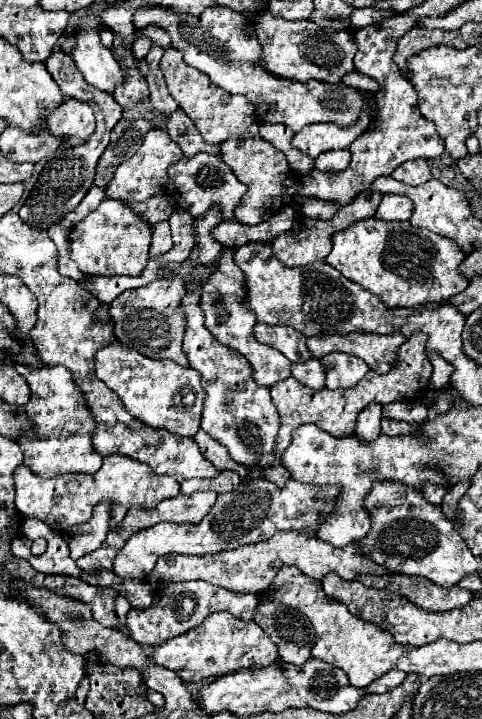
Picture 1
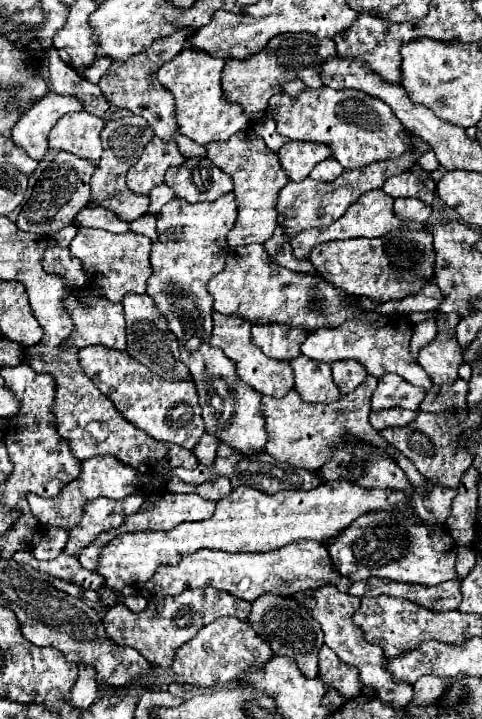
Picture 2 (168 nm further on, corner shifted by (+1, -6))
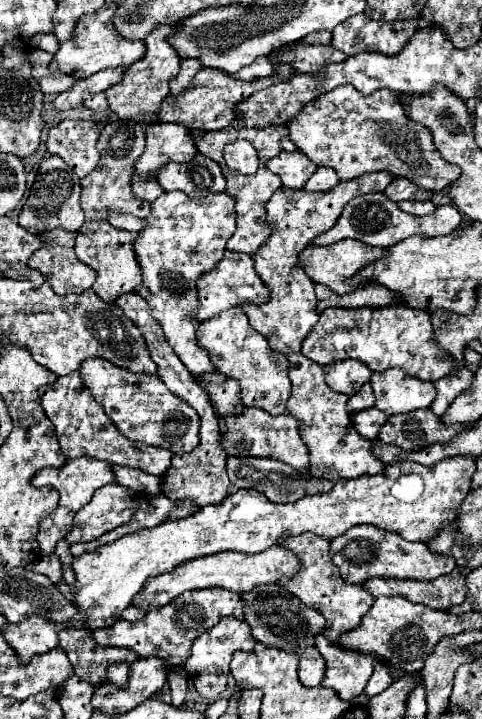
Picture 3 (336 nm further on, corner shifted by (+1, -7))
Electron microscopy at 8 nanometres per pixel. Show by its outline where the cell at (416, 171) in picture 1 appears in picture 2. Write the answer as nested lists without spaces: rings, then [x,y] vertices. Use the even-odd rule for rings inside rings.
[[[416,164],[410,170],[388,178],[388,182],[384,182],[382,190],[392,196],[392,198],[418,198],[424,204],[432,204],[434,194],[436,194],[436,184],[434,180]]]

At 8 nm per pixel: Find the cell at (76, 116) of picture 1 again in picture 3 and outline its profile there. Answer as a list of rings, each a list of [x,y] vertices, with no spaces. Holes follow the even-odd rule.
[[[60,121],[48,131],[46,149],[58,155],[82,179],[98,165],[100,153],[96,141],[100,127],[94,121]]]

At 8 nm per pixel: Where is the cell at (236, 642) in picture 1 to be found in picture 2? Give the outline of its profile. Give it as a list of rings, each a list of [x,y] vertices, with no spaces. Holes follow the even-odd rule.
[[[218,618],[216,622],[212,622],[212,626],[204,626],[204,630],[200,630],[200,634],[196,634],[192,642],[188,642],[188,646],[180,646],[180,650],[176,650],[172,672],[180,674],[184,684],[206,688],[236,680],[250,668],[264,666],[264,662],[268,662],[268,658],[272,656],[272,650],[252,630],[248,620]]]

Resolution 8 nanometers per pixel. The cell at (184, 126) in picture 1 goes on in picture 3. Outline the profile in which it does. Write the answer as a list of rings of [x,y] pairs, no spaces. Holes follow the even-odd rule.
[[[160,25],[146,37],[146,55],[144,59],[132,63],[124,75],[124,81],[120,85],[114,85],[106,91],[110,109],[120,119],[134,119],[134,121],[146,121],[150,115],[154,117],[160,109],[162,99],[168,95],[168,83],[172,75],[178,75],[180,71],[180,59],[176,51],[168,45],[166,35],[170,35],[176,27],[174,25]]]

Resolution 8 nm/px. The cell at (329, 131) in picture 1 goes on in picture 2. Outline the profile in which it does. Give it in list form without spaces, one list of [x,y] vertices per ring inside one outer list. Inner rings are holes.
[[[288,142],[278,152],[282,168],[294,182],[304,180],[310,170],[328,156],[332,156],[332,150],[328,150],[328,146],[324,144],[314,142]]]

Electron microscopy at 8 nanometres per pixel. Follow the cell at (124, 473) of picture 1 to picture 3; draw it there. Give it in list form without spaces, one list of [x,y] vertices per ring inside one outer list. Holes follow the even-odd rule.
[[[76,457],[66,461],[60,469],[42,469],[32,477],[34,487],[52,485],[60,493],[60,505],[78,511],[94,495],[96,489],[106,483],[114,483],[114,473],[110,463],[102,463],[90,457]]]

